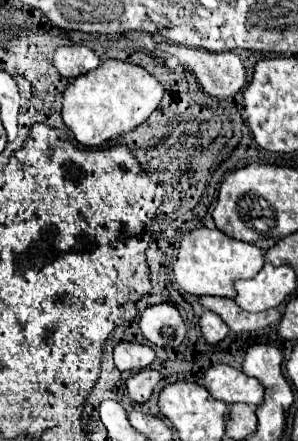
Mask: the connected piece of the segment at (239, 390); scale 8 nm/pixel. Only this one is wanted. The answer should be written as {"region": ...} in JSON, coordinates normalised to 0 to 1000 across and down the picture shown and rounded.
{"region":[[[718,825],[691,839],[678,857],[678,875],[698,880],[698,889],[758,916],[832,916],[866,921],[886,912],[886,875],[846,857],[826,853],[812,839],[792,839],[765,825]]]}

